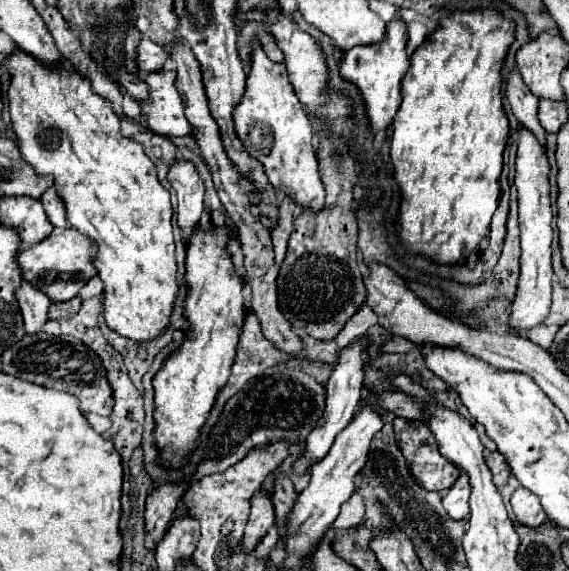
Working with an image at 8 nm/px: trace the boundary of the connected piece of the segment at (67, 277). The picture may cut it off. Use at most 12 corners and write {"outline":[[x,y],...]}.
{"outline":[[77,229],[25,247],[25,281],[69,301],[97,275],[95,243]]}

